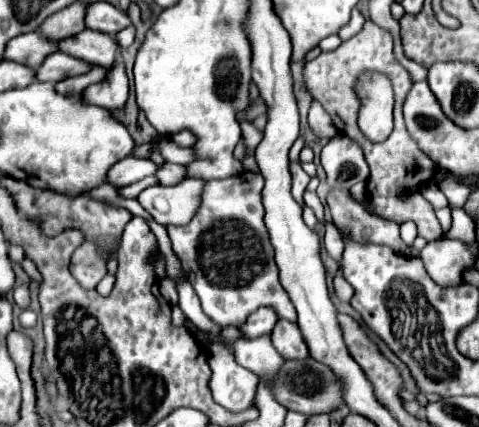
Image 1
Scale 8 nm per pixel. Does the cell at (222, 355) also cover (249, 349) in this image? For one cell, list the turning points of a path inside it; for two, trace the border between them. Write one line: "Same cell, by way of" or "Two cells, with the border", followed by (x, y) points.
Two cells, with the border (241, 339), (234, 342), (232, 346), (235, 361), (240, 366), (254, 372), (261, 379)

